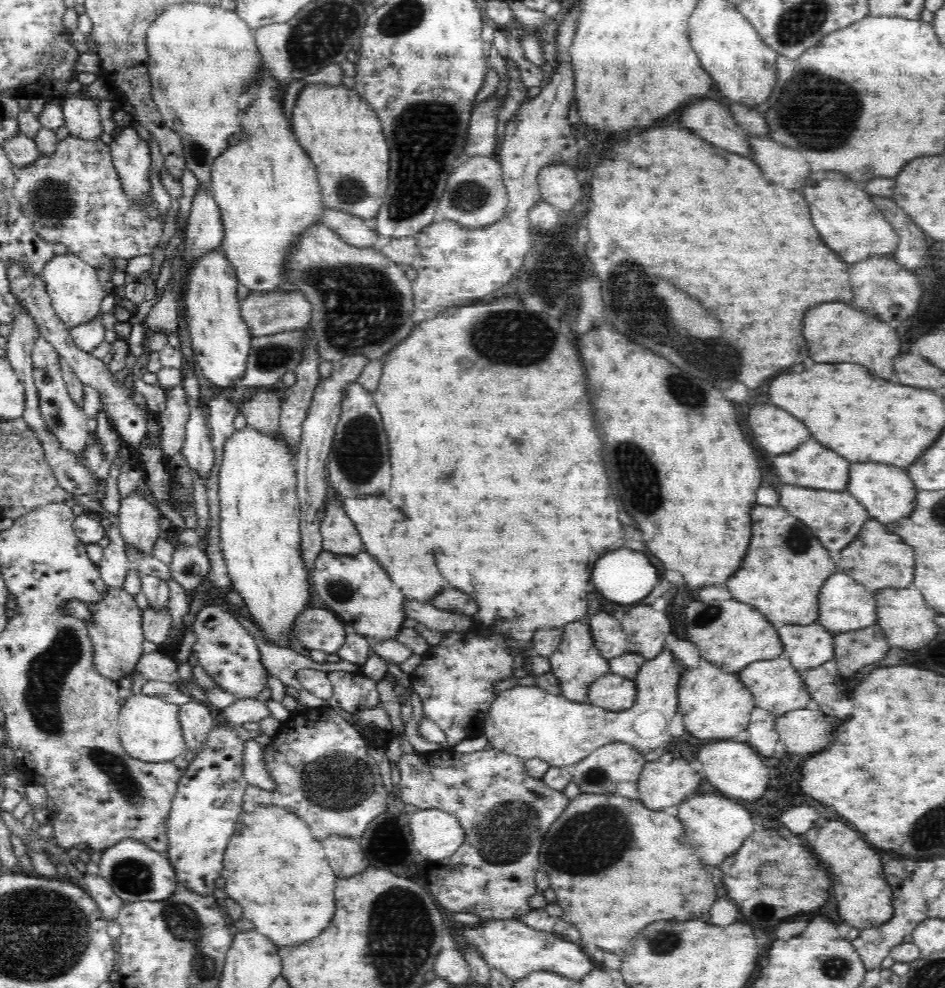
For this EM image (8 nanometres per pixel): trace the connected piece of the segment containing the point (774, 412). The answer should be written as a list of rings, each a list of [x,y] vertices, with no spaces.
[[[770,404],[750,408],[746,424],[752,440],[770,454],[789,453],[810,438],[802,422]]]

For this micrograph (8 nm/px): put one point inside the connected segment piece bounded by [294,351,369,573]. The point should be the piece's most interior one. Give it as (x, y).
(318, 428)

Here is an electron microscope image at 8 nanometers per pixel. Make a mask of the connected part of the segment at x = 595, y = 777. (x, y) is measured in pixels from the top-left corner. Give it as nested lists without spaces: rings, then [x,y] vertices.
[[[614,740],[610,744],[592,750],[586,758],[576,761],[570,768],[570,772],[581,793],[614,793],[618,784],[635,783],[638,780],[644,759],[644,755],[632,744]]]

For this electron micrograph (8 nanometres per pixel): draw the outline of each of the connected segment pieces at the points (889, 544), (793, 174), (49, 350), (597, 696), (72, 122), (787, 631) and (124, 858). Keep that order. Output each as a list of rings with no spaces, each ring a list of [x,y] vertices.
[[[869,519],[862,523],[858,536],[841,550],[843,571],[866,589],[875,592],[882,587],[908,587],[914,572],[913,550],[894,532],[884,532],[884,524]]]
[[[748,134],[746,140],[752,160],[760,174],[774,184],[782,184],[788,190],[798,190],[810,172],[808,162],[792,148],[782,146],[770,138]]]
[[[42,337],[33,340],[31,346],[32,375],[34,375],[35,386],[38,389],[40,399],[40,413],[46,421],[48,429],[58,437],[64,448],[72,451],[78,457],[83,455],[85,442],[89,439],[88,418],[82,408],[78,408],[68,396],[66,383],[62,375],[61,356],[54,350],[54,347]]]
[[[606,673],[594,679],[587,690],[588,702],[606,711],[624,711],[635,697],[634,681]]]
[[[80,92],[68,93],[60,104],[64,113],[65,126],[74,135],[84,139],[98,139],[102,134],[98,106]]]
[[[817,622],[807,625],[784,623],[774,627],[782,645],[780,656],[787,658],[799,672],[833,658],[831,632]]]
[[[126,838],[99,855],[100,877],[107,882],[111,892],[124,903],[136,901],[158,902],[170,898],[178,884],[173,867],[165,854],[150,852],[148,847],[133,838]]]

